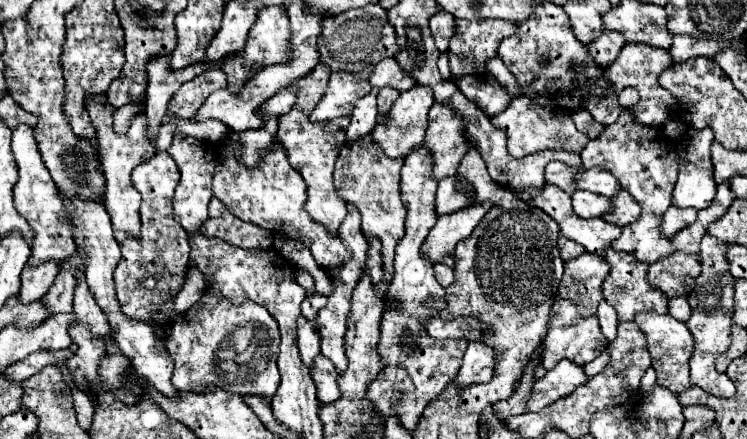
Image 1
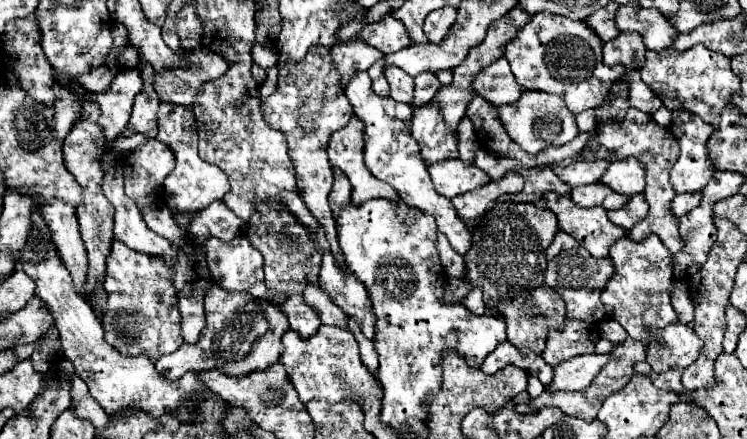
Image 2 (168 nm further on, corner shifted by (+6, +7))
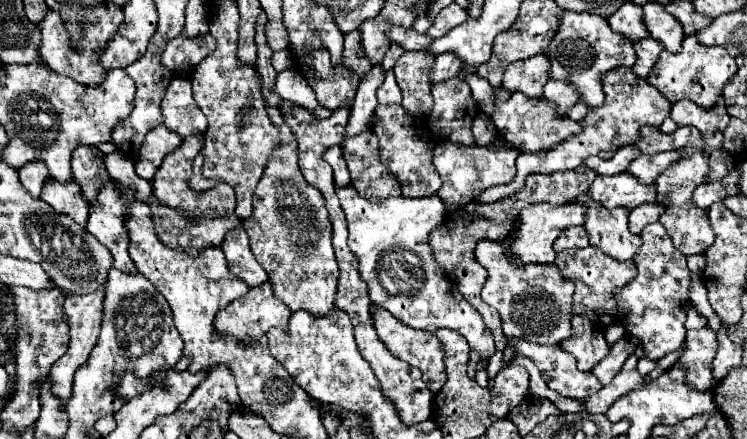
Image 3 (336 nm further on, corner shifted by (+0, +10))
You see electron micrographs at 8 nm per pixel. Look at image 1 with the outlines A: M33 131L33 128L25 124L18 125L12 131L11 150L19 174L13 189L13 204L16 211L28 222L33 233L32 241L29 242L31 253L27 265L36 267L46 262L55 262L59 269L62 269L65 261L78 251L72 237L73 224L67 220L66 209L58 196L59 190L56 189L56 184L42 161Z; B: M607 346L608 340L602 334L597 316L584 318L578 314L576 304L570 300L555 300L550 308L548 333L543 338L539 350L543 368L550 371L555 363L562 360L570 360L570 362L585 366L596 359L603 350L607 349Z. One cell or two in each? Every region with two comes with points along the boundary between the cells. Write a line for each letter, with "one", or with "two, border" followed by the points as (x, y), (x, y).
A: one
B: one

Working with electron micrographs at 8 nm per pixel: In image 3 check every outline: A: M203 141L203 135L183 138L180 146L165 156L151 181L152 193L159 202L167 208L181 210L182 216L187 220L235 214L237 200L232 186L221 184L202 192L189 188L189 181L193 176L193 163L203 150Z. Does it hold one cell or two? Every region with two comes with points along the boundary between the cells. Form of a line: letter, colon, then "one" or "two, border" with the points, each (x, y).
A: one

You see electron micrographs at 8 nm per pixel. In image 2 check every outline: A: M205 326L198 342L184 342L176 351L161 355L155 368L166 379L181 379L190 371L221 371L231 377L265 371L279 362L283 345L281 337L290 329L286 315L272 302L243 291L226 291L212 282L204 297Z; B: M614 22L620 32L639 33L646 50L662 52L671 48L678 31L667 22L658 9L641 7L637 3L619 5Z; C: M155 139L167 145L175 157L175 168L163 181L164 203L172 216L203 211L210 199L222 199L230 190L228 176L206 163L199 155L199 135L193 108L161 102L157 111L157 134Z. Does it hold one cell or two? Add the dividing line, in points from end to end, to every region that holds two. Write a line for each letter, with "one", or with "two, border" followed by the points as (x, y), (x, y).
A: one
B: one
C: one

